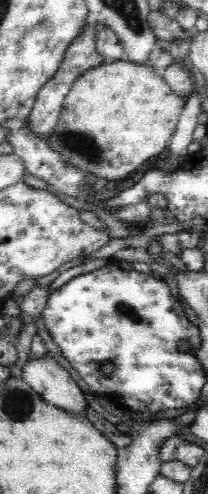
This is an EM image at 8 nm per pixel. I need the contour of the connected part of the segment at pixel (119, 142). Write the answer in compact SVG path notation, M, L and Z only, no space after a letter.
M121 59L86 71L74 81L63 99L58 125L46 137L47 147L56 152L64 164L82 173L92 173L98 178L117 181L128 177L146 161L156 157L168 147L175 133L185 101L172 92L151 66L138 65Z

